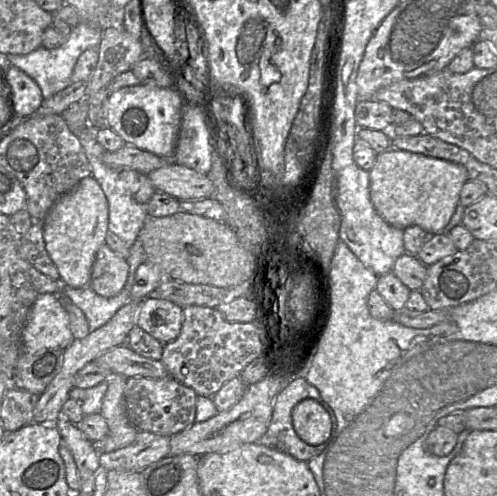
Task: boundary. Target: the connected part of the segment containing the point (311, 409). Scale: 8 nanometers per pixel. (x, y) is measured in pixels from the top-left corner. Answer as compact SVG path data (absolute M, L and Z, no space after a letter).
M305 398L292 410L293 426L298 436L310 445L328 442L332 419L326 409L313 398Z

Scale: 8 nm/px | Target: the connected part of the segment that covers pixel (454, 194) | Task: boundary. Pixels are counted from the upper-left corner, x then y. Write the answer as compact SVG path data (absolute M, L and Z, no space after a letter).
M389 148L377 155L369 175L370 199L384 221L402 230L417 225L429 234L440 233L447 226L459 204L461 189L469 180L468 172L462 165L395 148Z

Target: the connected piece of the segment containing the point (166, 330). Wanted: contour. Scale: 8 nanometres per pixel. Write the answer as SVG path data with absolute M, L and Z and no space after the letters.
M157 296L141 301L136 325L163 345L179 336L182 324L183 308L177 304Z

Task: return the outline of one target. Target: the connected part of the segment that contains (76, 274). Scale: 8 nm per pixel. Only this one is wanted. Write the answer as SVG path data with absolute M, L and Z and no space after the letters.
M92 175L59 197L49 210L44 222L45 249L60 274L61 285L72 288L90 286L96 253L105 244L108 216L107 198Z

